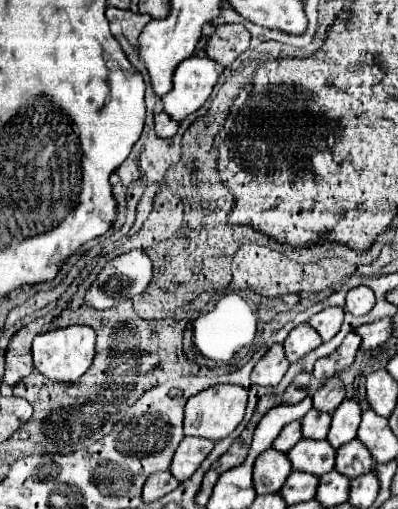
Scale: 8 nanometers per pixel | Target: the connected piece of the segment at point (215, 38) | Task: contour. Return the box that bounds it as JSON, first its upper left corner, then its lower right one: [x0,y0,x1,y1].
[206,25,250,67]

